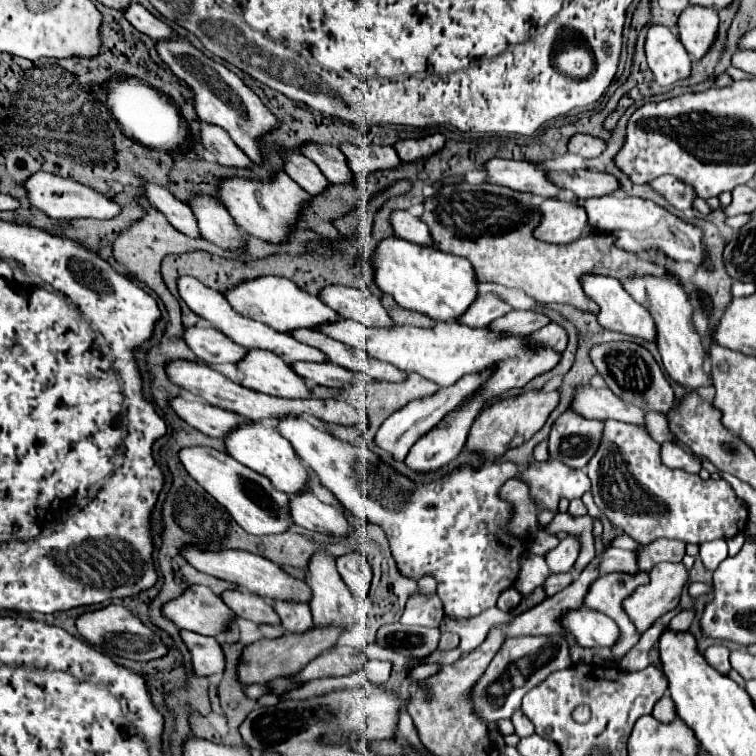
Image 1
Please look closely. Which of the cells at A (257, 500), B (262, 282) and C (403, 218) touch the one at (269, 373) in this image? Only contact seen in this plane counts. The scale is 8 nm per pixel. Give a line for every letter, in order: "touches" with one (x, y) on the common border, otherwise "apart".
A: apart
B: apart
C: apart

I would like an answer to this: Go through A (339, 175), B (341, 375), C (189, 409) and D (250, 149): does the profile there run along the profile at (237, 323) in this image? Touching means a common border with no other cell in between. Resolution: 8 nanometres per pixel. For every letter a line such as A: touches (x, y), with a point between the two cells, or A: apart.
A: apart
B: touches (308, 361)
C: apart
D: apart

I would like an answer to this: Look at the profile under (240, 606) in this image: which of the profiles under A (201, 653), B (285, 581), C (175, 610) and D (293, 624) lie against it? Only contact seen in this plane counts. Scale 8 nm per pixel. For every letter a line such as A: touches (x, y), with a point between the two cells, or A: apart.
A: apart
B: touches (254, 593)
C: touches (226, 605)
D: touches (276, 612)

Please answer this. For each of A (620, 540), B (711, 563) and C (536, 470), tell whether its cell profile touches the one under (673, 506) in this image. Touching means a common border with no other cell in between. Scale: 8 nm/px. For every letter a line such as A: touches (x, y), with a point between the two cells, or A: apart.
A: touches (629, 535)
B: touches (712, 540)
C: touches (588, 478)

